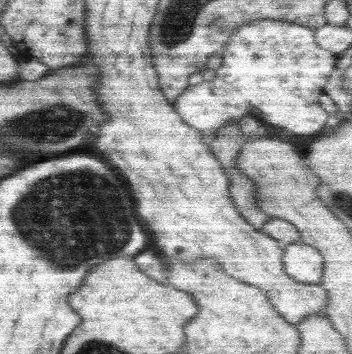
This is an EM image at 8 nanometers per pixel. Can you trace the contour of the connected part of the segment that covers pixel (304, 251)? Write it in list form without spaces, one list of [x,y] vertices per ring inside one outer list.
[[[303,242],[285,246],[282,256],[285,272],[305,284],[317,284],[323,276],[323,258],[312,246]]]

